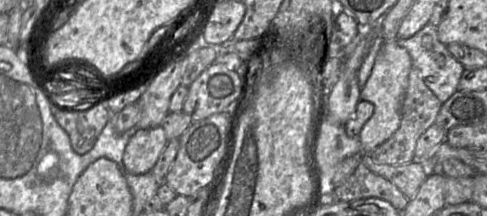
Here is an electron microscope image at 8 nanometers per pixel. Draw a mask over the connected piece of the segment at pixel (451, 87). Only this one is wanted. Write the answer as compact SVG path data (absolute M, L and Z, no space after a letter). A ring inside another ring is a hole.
M428 23L412 37L398 38L397 43L408 51L413 65L420 72L420 77L442 103L459 90L460 78L465 67L448 51L447 45L438 39L438 28L436 26ZM425 35L432 39L431 49L425 48L422 44ZM432 52L438 52L445 57L443 67L437 64Z

